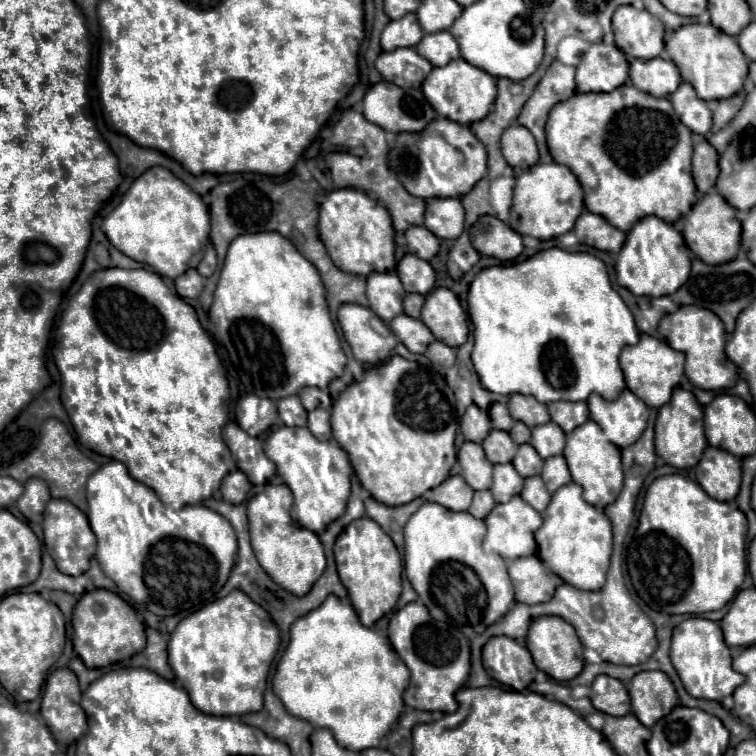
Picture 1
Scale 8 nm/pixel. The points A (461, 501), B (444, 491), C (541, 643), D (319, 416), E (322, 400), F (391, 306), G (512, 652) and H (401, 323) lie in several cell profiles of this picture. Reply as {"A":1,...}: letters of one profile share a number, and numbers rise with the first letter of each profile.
{"A":1,"B":1,"C":2,"D":3,"E":4,"F":5,"G":6,"H":7}

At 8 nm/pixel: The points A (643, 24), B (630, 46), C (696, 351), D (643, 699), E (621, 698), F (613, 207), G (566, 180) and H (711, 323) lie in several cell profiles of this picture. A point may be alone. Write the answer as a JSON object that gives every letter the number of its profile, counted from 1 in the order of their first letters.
{"A":1,"B":1,"C":2,"D":3,"E":4,"F":5,"G":6,"H":2}

